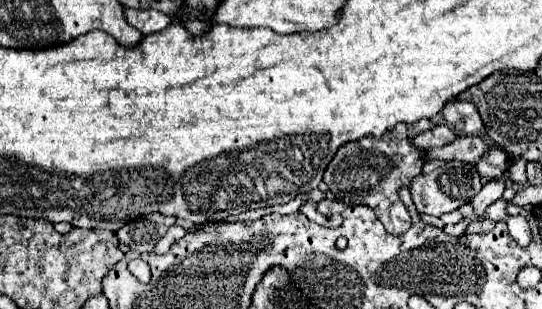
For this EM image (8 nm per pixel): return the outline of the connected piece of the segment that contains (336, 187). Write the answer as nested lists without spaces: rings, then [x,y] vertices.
[[[418,120],[416,124],[396,124],[380,138],[364,136],[356,142],[346,142],[328,164],[324,172],[324,182],[338,200],[370,206],[388,232],[406,232],[410,228],[410,214],[398,198],[398,190],[410,186],[410,182],[422,172],[424,150],[416,148],[412,144],[412,138],[432,126],[432,120]]]

